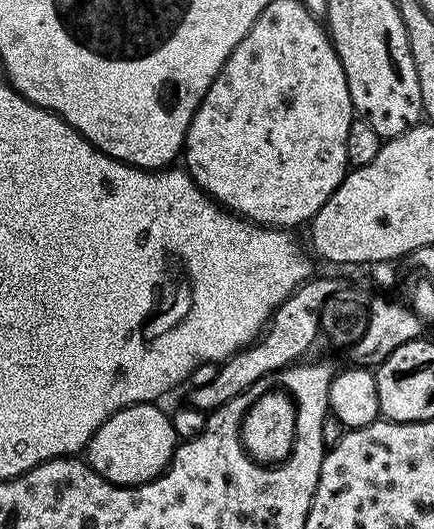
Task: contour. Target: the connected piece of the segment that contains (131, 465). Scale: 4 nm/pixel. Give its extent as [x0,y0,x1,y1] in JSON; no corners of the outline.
[84,403,176,487]

